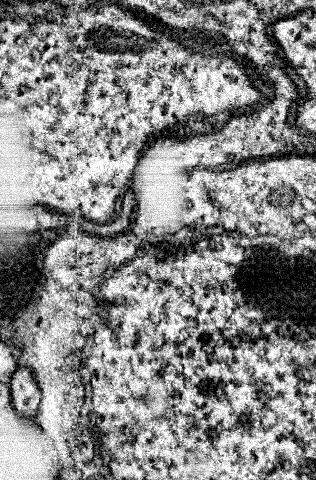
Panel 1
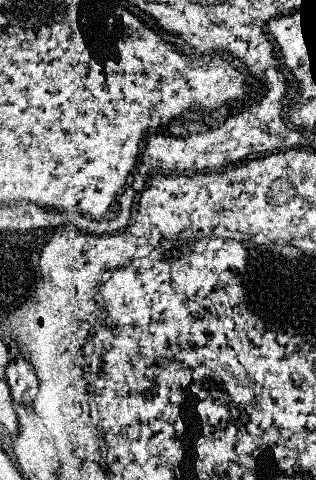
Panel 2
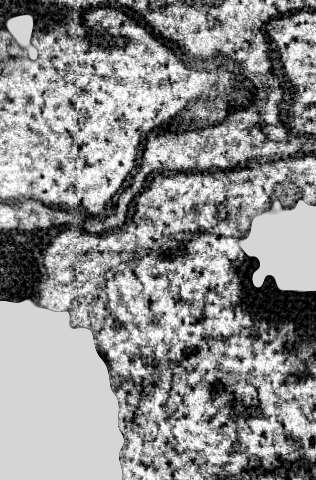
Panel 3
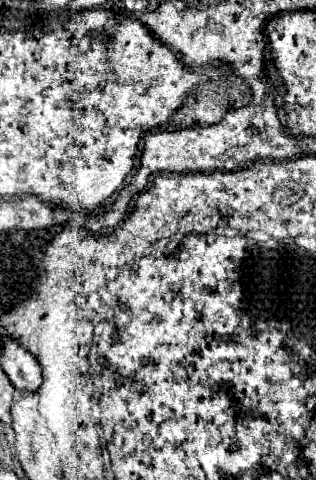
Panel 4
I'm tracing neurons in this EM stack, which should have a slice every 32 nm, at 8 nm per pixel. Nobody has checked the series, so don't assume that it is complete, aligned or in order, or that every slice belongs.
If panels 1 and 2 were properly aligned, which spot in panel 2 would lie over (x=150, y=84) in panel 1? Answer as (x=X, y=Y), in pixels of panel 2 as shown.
(x=145, y=78)

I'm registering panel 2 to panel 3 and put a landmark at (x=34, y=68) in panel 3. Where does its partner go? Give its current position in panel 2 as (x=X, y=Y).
(x=37, y=71)

